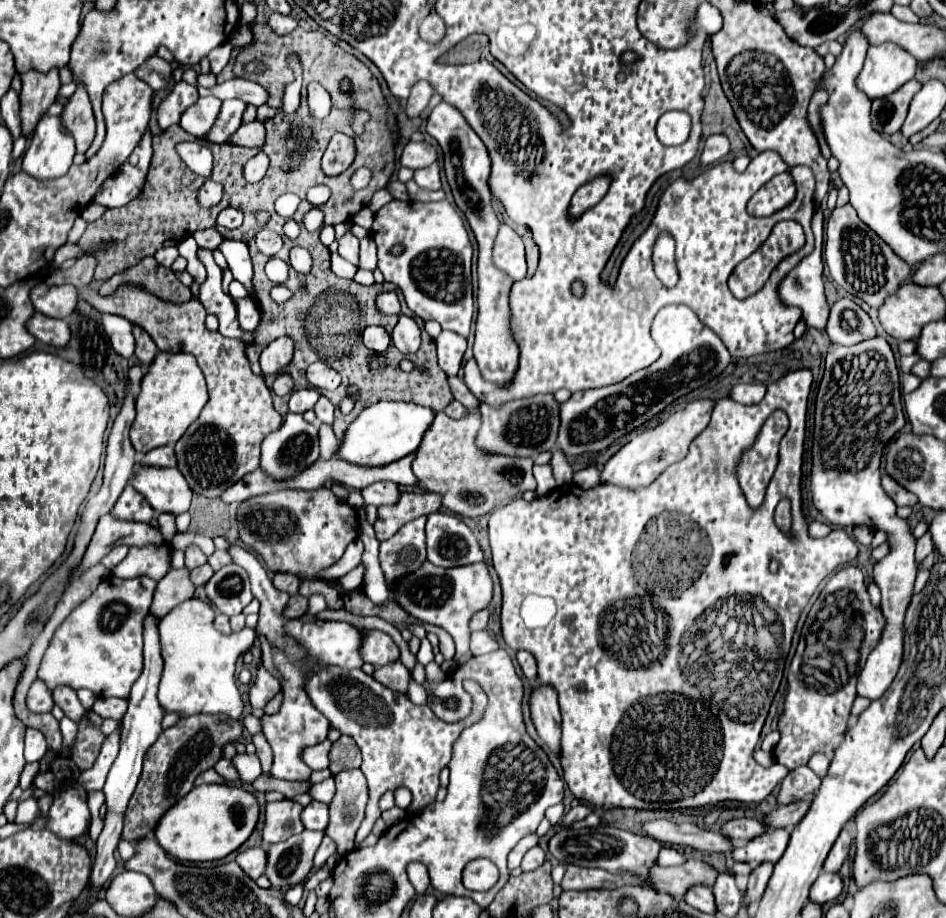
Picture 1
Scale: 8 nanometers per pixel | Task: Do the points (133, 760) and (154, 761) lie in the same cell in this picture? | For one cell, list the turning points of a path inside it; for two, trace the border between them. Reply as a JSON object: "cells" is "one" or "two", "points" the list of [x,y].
{"cells":"two","points":[[121,838],[124,819],[128,810],[127,806],[137,787],[145,756],[161,735],[162,730]]}

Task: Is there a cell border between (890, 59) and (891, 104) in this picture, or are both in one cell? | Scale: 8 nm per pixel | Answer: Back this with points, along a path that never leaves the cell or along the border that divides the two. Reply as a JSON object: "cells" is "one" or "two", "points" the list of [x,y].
{"cells":"two","points":[[872,101],[875,98],[882,98],[887,96],[887,94],[892,94],[903,84],[906,84],[915,77]]}

